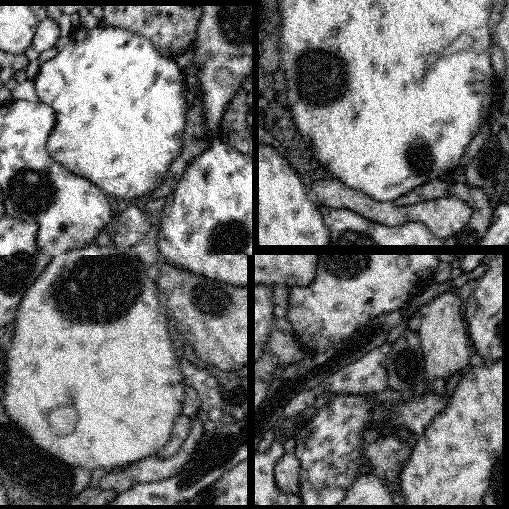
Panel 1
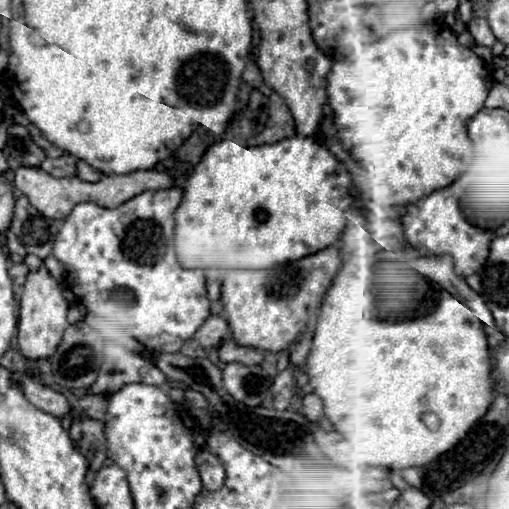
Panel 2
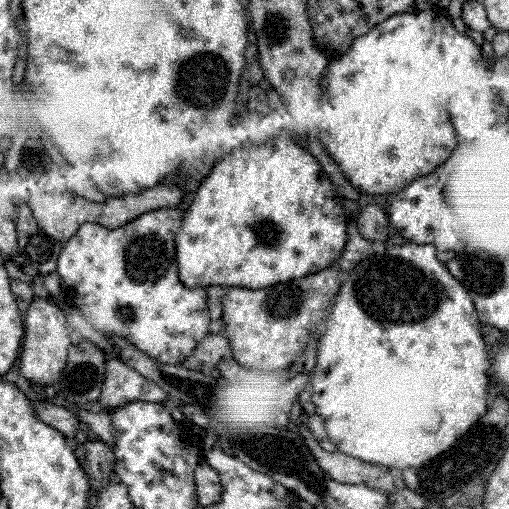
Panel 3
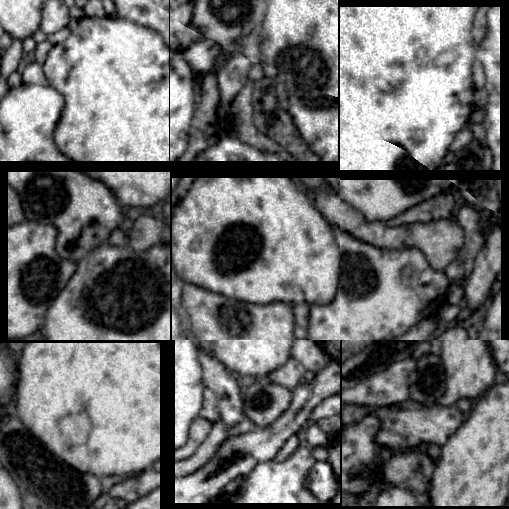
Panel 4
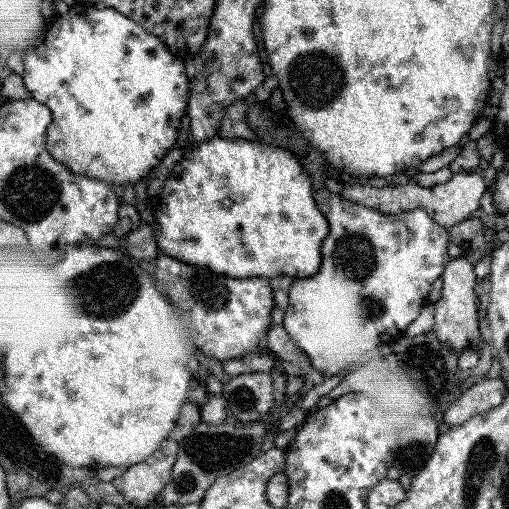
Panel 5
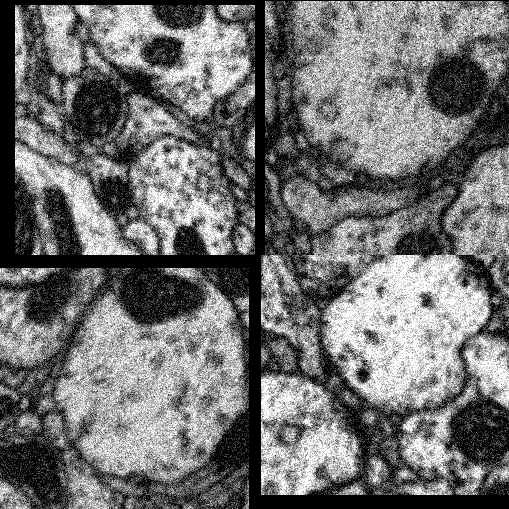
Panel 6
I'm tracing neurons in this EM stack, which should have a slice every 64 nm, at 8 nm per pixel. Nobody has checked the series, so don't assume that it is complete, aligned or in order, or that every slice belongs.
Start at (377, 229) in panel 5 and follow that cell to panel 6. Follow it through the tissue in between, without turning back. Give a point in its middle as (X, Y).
(151, 15)

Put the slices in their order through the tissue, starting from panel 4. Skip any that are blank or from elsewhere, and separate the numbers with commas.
4, 1, 3, 2, 5, 6

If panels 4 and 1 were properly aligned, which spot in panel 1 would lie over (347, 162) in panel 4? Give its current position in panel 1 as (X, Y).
(350, 148)

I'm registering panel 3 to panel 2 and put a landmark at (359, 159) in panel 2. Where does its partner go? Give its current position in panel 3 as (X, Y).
(341, 163)

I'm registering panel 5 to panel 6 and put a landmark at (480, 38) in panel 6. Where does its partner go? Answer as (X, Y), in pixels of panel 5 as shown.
(294, 27)

